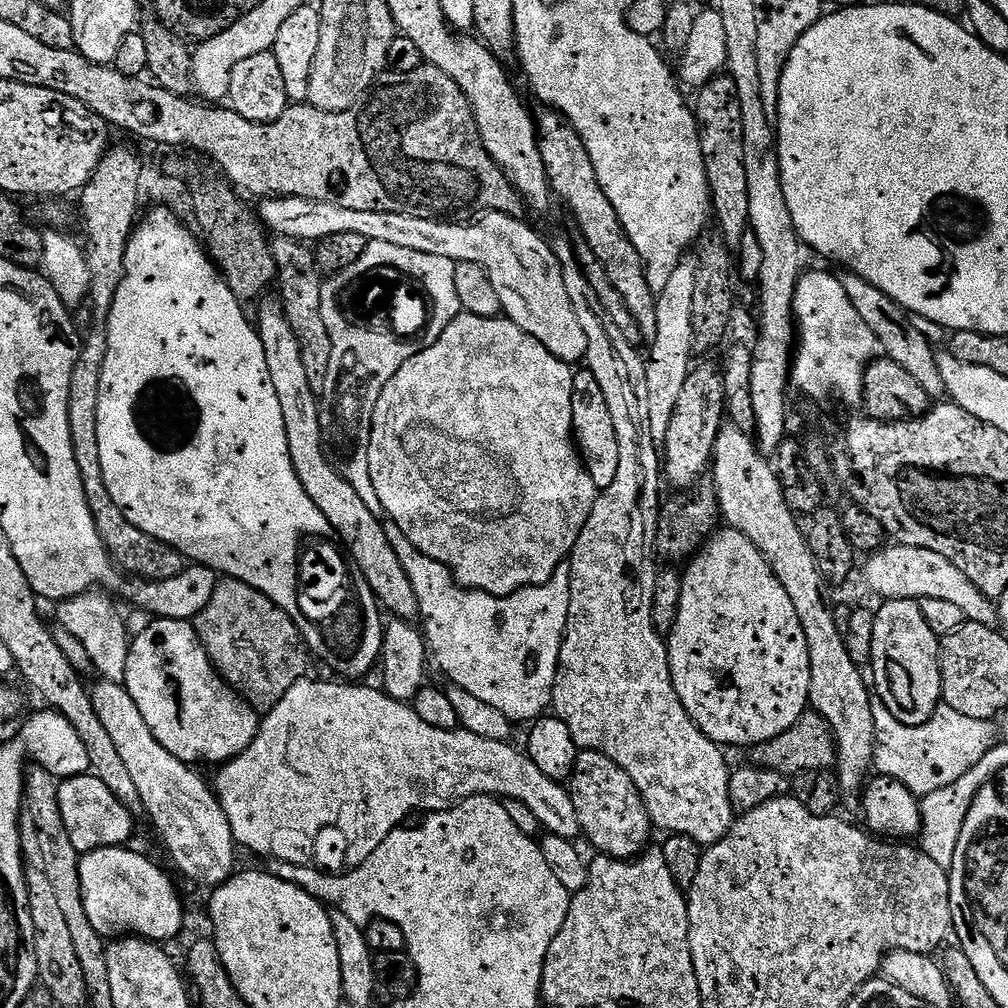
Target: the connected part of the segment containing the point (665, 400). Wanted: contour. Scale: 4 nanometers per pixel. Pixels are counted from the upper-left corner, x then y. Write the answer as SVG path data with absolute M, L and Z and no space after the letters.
M685 258L670 274L666 287L656 293L656 317L658 326L654 338L646 348L646 391L648 396L648 416L650 417L650 434L658 442L666 438L666 430L670 427L670 417L674 415L674 406L678 406L678 398L682 394L682 386L686 386L686 378L694 361L694 328L690 322L690 309L694 298L694 270L696 261Z

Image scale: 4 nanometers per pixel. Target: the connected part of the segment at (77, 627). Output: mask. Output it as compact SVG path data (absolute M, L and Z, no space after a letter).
M89 590L72 596L68 600L61 601L55 608L59 627L64 628L70 634L74 634L74 638L78 638L78 642L82 642L82 647L86 649L86 654L90 654L90 662L95 671L100 671L99 674L103 679L114 682L115 684L124 683L124 675L126 674L126 662L128 661L128 649L130 647L130 637L135 638L138 634L143 634L148 627L152 625L154 619L152 613L144 608L133 607L132 613L128 616L128 621L125 622L119 616L117 608L108 596L109 593L104 590Z

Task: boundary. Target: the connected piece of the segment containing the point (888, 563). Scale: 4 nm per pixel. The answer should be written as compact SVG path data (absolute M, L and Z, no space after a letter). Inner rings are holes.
M893 543L867 557L864 564L864 580L872 592L877 592L884 600L915 600L922 598L942 598L959 606L965 621L974 624L997 623L997 605L993 597L982 594L950 558L934 554L934 550L922 550L914 546ZM892 547L892 548L891 548Z

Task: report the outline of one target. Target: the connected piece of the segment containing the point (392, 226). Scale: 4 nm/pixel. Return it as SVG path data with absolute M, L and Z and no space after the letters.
M278 196L275 198L265 199L258 208L258 218L263 224L263 227L276 236L289 236L292 240L301 242L319 242L330 238L334 234L362 234L362 238L374 242L390 242L393 246L403 246L405 250L418 250L421 254L434 254L438 258L450 258L456 261L457 264L462 262L474 262L478 266L482 266L486 270L486 274L490 274L490 283L494 286L494 291L498 293L498 302L500 303L501 313L507 319L515 322L522 330L526 330L526 334L530 334L534 338L538 338L538 342L542 342L542 346L546 346L546 350L550 350L550 354L554 354L554 358L565 360L570 365L575 365L576 360L583 361L586 357L586 334L582 331L582 326L578 326L578 318L574 318L574 306L570 306L570 298L566 294L566 282L562 282L562 266L558 262L558 258L552 253L552 245L546 239L543 240L534 229L528 224L523 224L516 214L507 212L485 212L473 224L456 224L460 222L449 222L444 218L431 220L430 218L418 218L414 214L394 214L393 212L380 212L378 210L345 210L342 206L330 206L330 202L314 202L306 198L294 198L293 196Z

